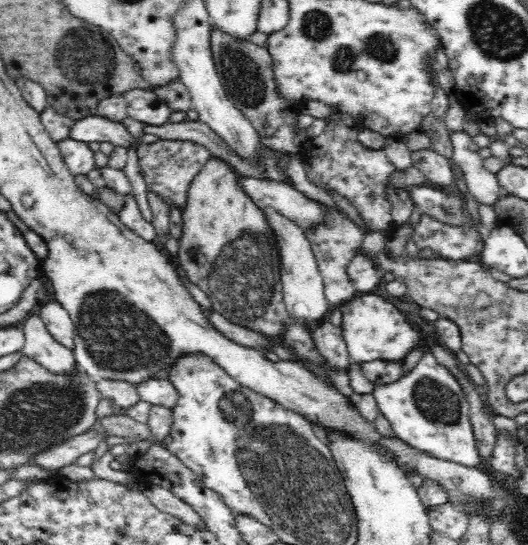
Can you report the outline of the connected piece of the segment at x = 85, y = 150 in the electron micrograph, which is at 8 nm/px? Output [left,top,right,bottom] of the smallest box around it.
[55,138,95,178]

